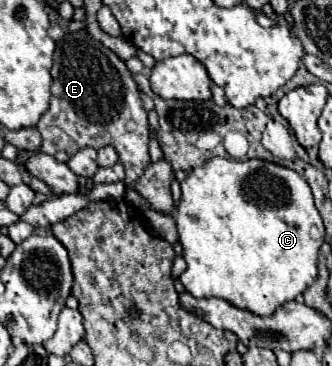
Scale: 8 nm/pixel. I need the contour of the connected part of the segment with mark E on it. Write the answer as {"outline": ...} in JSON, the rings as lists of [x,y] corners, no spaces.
{"outline":[[[82,31],[64,33],[64,37],[56,41],[52,79],[54,79],[54,85],[52,85],[50,109],[36,125],[42,135],[40,151],[48,155],[54,155],[56,151],[66,151],[74,155],[82,147],[100,149],[100,147],[112,145],[120,155],[120,163],[126,167],[126,183],[134,183],[150,163],[150,155],[148,155],[150,125],[148,125],[148,113],[142,107],[140,91],[126,63],[114,51],[104,47],[100,41],[92,39],[88,33],[82,33]]]}

